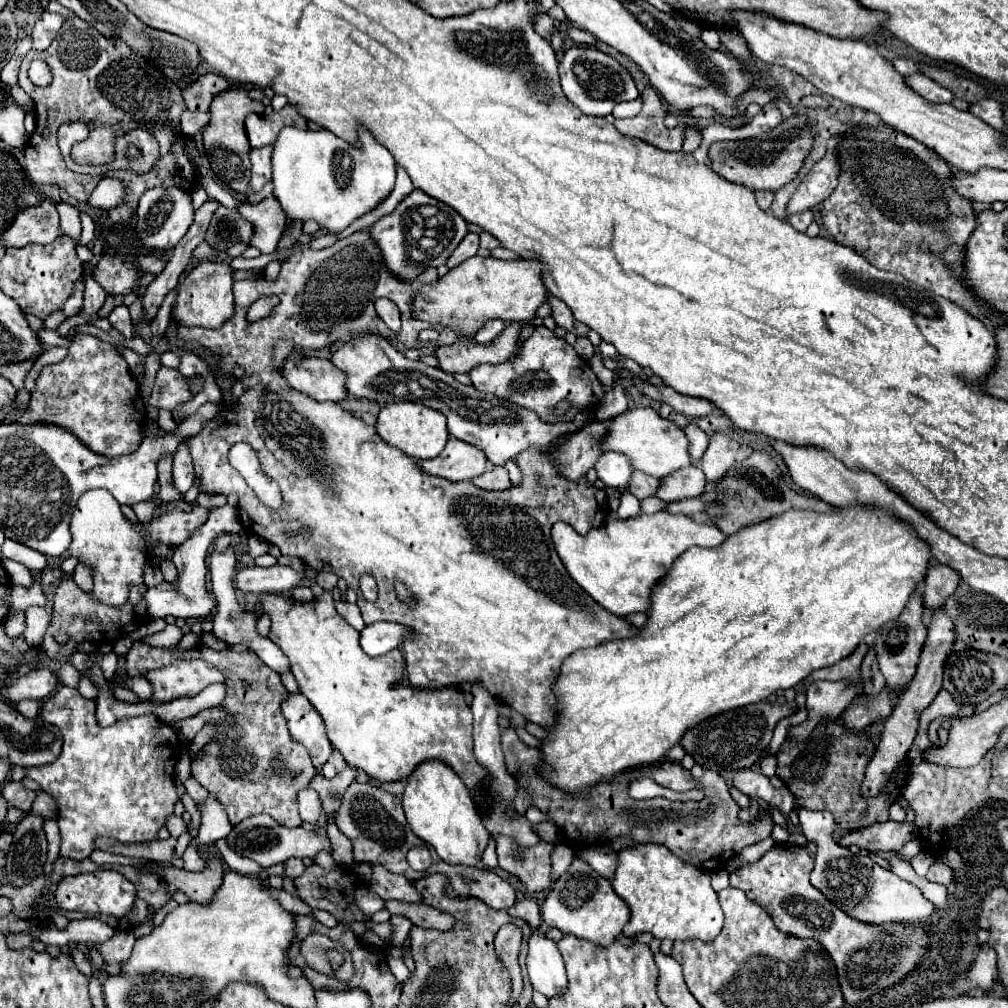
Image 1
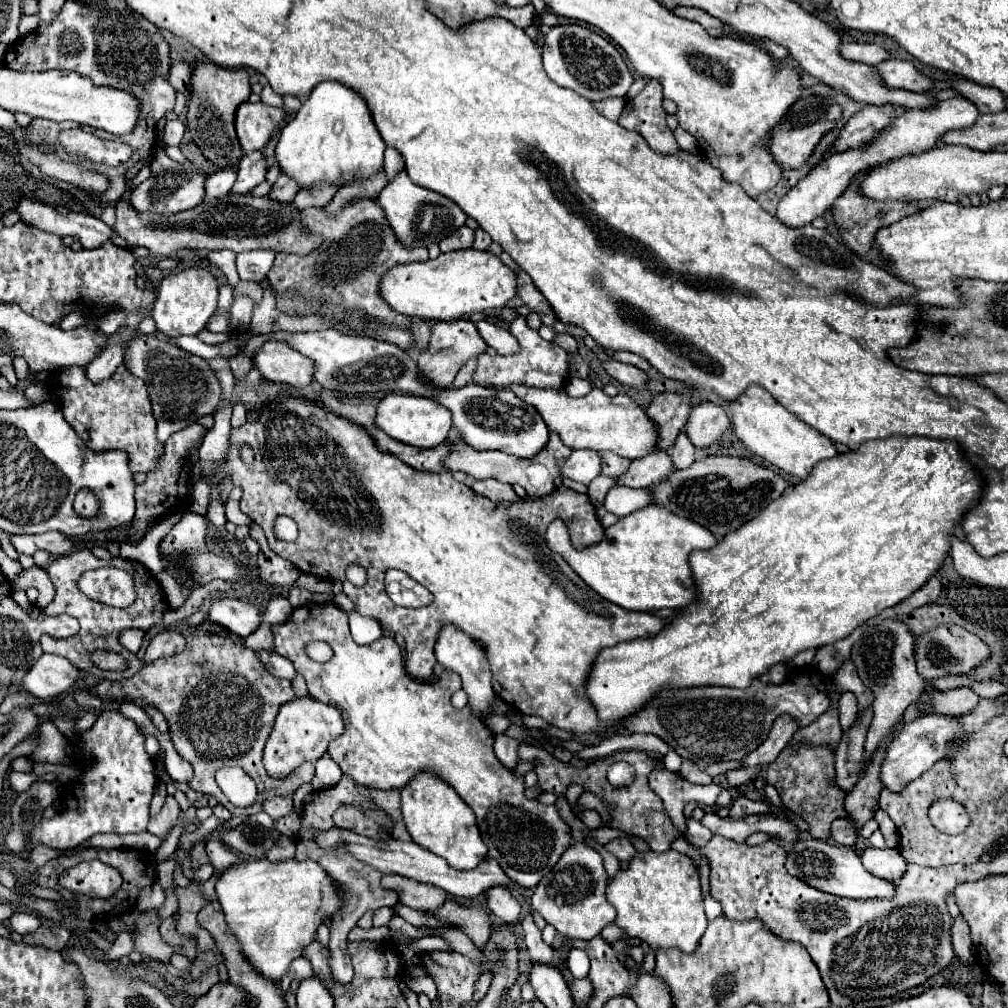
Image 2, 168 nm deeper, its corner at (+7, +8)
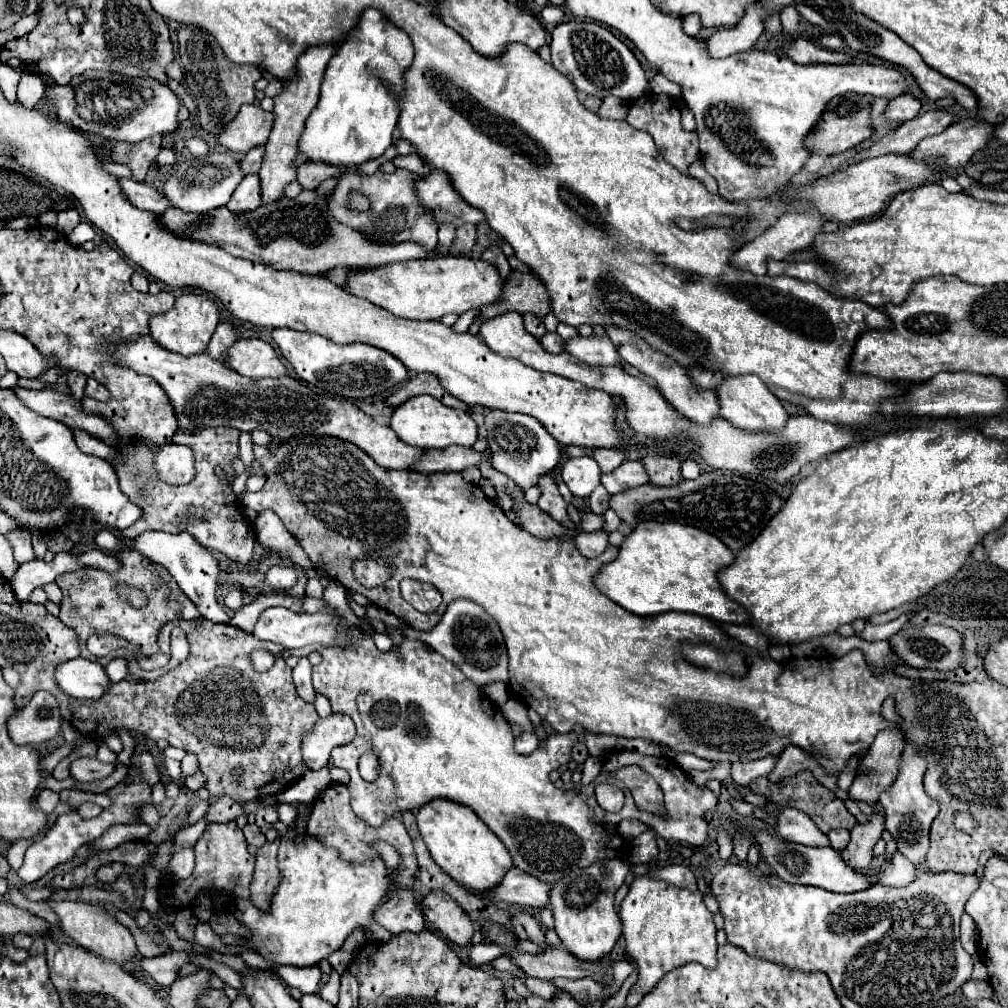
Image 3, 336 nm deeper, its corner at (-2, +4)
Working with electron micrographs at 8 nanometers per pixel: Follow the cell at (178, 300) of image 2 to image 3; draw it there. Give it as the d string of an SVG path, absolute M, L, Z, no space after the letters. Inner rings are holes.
M183 293L181 297L177 297L173 309L151 317L149 333L161 347L169 351L175 351L181 355L195 355L207 349L217 323L219 323L219 307L215 305L211 297L201 295L201 293Z

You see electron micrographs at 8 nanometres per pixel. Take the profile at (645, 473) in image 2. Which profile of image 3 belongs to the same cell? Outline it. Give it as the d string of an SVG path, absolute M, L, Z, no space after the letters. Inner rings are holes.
M625 461L615 471L603 473L601 483L611 495L615 495L615 493L623 493L631 487L639 487L643 483L649 483L649 475L647 475L641 461Z

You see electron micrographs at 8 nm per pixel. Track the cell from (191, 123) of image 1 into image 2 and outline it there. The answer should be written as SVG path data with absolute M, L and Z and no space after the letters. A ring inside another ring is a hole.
M176 119L176 121L168 121L166 123L166 129L164 129L164 135L162 135L162 143L164 143L164 147L170 147L170 145L178 145L180 143L180 139L182 139L182 133L184 133L184 123L180 121L180 119Z

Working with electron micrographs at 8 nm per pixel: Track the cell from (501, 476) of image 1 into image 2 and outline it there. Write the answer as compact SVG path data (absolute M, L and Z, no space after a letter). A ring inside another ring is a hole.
M484 479L484 481L474 481L472 489L488 499L492 499L494 503L512 503L518 501L518 495L514 493L512 485L506 483L498 483L496 479Z

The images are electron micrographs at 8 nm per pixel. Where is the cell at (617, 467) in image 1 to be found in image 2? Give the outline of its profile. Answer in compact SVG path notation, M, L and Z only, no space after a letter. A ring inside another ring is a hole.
M590 449L572 451L572 455L566 459L566 463L562 463L560 475L564 479L572 479L576 483L588 485L594 477L600 475L600 455L598 455L598 451L590 451Z

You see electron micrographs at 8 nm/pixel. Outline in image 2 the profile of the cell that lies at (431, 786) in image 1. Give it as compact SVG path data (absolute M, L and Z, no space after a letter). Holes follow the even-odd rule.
M422 773L416 779L412 779L412 783L402 787L400 793L402 793L404 823L414 843L446 859L452 869L460 871L476 869L486 859L488 847L480 837L476 817L472 809L458 797L458 793L448 783L436 779L436 775Z

